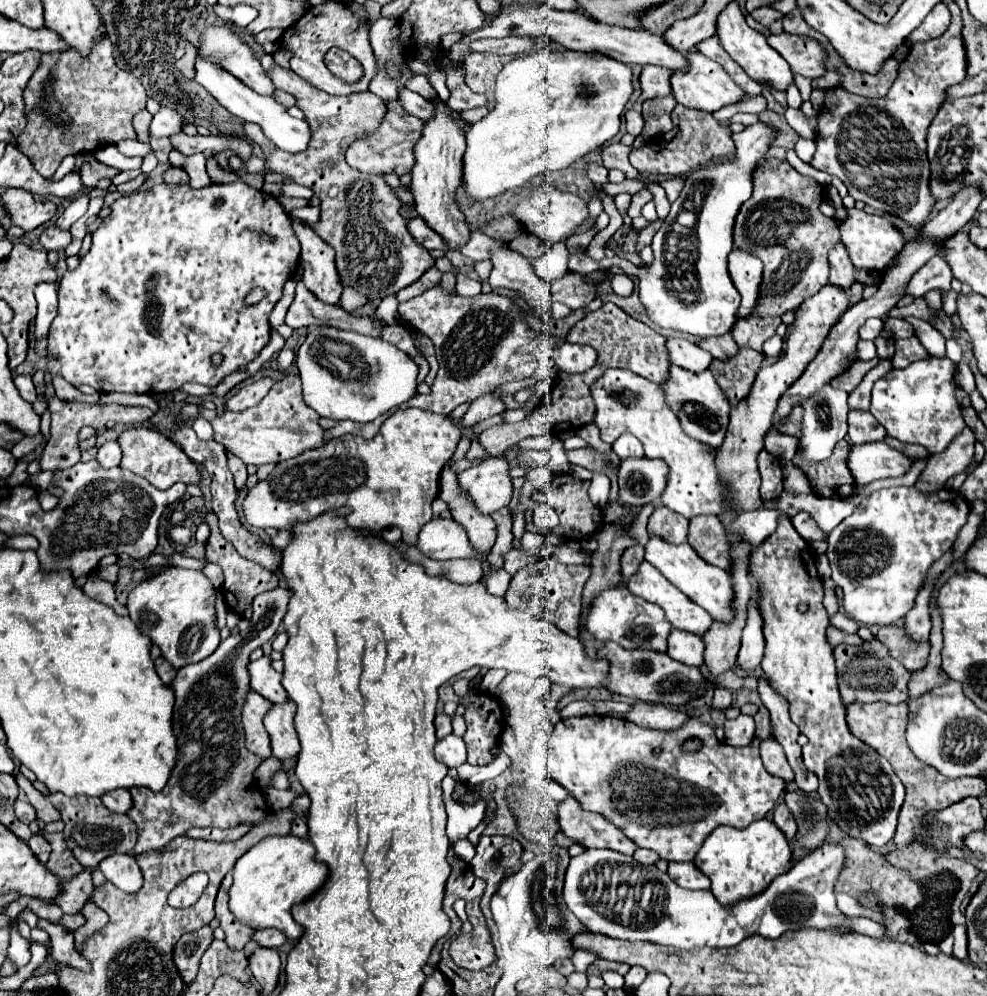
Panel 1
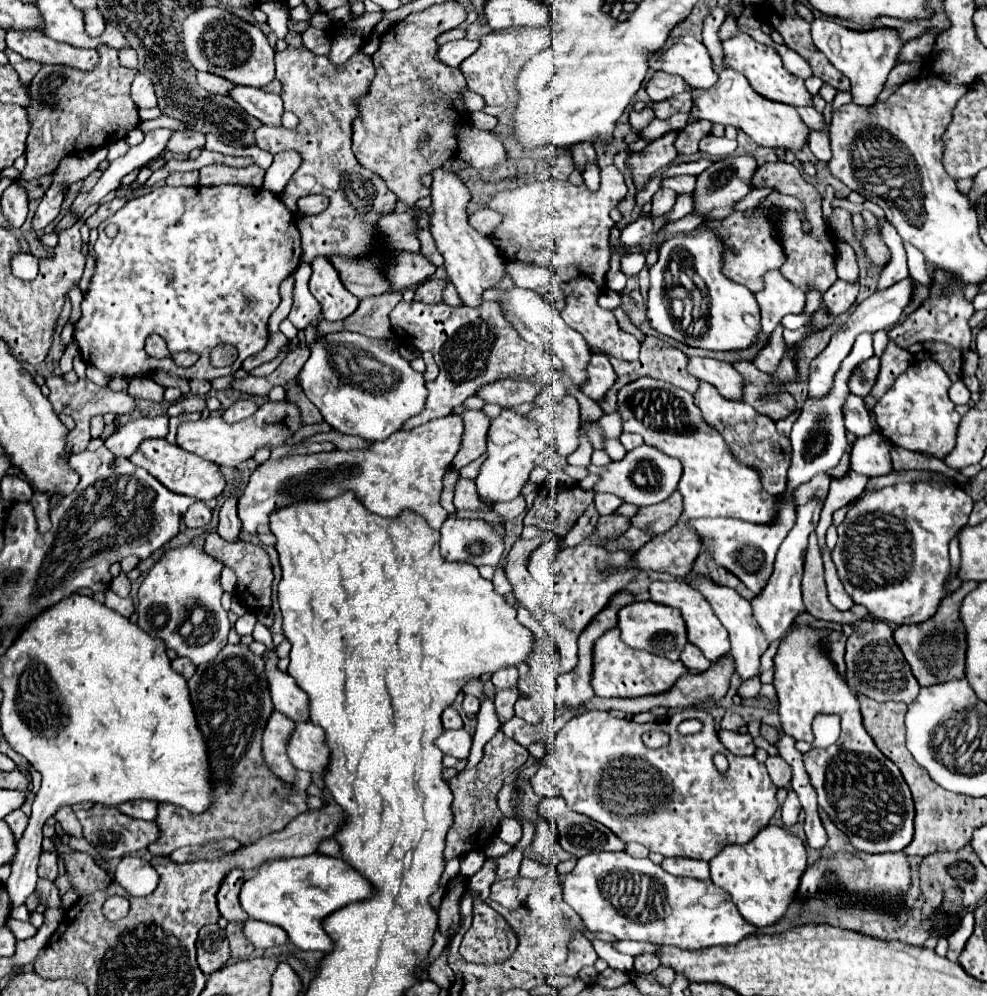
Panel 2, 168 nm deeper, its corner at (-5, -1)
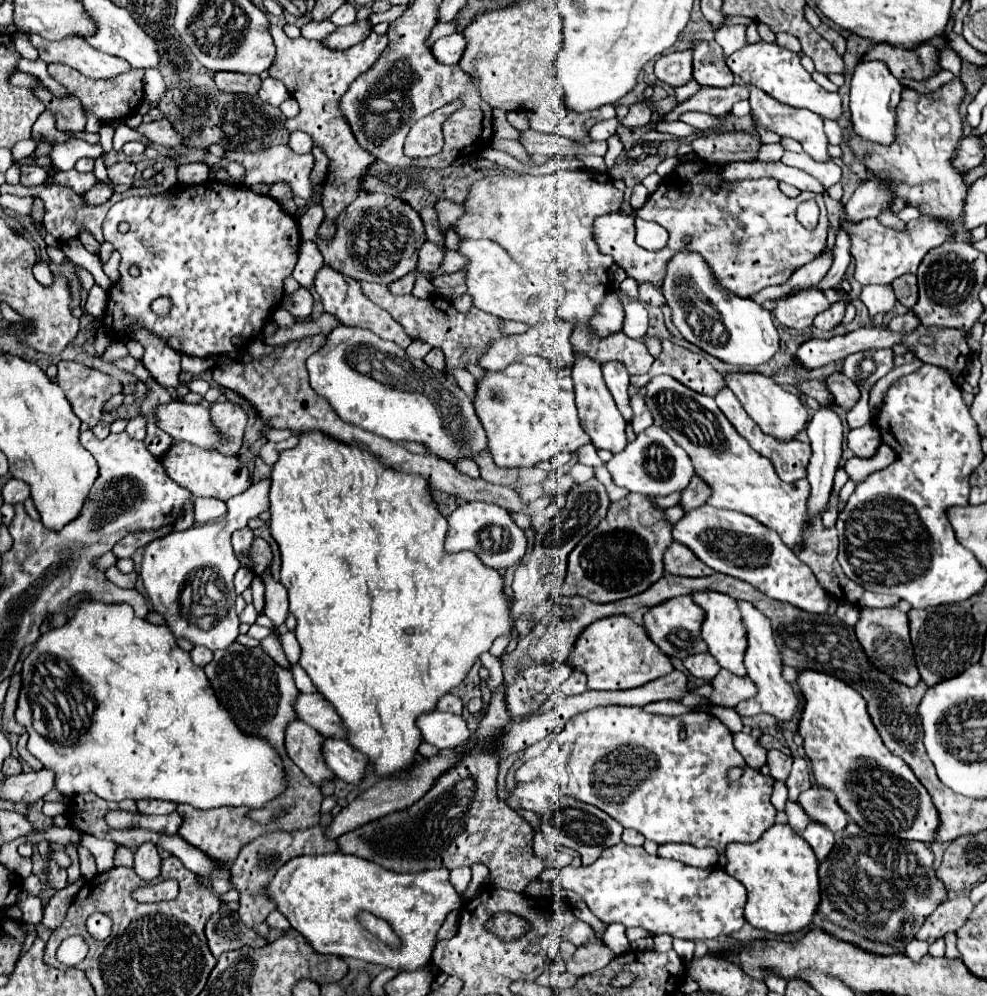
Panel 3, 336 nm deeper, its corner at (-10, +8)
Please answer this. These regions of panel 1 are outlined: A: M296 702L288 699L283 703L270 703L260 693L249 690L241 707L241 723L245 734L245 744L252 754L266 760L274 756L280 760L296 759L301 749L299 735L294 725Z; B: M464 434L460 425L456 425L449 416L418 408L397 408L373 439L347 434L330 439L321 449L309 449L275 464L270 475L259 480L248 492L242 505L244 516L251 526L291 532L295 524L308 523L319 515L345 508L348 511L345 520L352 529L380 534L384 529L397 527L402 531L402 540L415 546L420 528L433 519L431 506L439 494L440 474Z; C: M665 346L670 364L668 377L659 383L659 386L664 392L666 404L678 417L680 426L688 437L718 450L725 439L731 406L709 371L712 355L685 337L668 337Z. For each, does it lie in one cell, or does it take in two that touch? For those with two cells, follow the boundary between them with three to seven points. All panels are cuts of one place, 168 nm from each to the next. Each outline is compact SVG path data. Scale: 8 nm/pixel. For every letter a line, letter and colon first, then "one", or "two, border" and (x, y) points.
A: two, border (273, 704), (262, 718), (263, 726), (270, 740), (272, 755)
B: one
C: two, border (670, 364), (676, 364), (687, 370), (708, 370)

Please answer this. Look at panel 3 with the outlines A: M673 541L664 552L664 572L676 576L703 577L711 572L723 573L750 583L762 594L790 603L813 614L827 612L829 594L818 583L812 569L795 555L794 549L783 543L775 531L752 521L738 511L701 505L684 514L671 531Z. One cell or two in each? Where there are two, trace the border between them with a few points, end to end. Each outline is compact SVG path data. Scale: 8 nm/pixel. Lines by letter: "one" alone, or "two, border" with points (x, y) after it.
A: two, border (673, 540), (675, 539), (685, 544), (712, 570)

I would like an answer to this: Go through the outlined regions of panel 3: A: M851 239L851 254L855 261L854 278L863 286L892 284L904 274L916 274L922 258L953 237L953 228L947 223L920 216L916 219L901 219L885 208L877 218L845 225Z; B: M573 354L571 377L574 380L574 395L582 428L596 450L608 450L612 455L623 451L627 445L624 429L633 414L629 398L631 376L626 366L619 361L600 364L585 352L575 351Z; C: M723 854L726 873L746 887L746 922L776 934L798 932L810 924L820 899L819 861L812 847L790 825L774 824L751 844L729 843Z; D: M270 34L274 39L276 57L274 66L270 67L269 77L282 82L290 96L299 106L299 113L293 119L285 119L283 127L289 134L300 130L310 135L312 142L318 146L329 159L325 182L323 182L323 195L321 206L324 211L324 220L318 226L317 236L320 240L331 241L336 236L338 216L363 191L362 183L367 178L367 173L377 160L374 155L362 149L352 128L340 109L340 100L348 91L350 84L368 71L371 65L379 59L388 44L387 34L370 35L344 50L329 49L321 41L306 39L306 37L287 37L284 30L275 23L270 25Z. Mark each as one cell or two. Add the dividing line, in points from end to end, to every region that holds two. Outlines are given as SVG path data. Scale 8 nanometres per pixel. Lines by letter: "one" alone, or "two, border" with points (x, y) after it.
A: two, border (877, 217), (881, 224), (899, 231), (903, 231), (906, 228), (907, 221)
B: two, border (601, 364), (600, 370), (603, 381), (611, 394), (614, 406), (627, 422)
C: one
D: one

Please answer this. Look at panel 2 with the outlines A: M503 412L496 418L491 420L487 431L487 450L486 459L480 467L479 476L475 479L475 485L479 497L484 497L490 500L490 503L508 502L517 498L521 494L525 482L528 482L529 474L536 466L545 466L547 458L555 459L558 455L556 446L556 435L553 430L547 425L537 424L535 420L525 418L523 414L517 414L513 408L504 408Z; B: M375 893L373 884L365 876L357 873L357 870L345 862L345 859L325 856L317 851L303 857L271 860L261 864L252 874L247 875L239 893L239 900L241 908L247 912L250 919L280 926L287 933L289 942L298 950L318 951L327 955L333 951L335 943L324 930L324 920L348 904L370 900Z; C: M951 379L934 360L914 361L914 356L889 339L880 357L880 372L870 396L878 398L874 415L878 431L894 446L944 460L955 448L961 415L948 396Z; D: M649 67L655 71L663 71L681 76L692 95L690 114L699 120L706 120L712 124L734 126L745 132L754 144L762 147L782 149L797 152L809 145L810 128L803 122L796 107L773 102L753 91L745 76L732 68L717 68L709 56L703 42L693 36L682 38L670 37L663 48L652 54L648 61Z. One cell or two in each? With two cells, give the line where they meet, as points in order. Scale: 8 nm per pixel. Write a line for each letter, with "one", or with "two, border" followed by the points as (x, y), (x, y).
A: one
B: one
C: two, border (913, 360), (894, 380), (878, 399)
D: two, border (719, 70), (716, 81), (709, 87), (690, 89)

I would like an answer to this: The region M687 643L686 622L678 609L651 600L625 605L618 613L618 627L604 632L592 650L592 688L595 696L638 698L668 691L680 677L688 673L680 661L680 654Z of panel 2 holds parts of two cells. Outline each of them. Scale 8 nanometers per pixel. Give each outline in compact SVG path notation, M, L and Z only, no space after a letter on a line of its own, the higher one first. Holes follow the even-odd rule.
M651 600L625 605L618 613L618 628L621 640L630 648L644 650L671 661L680 661L680 654L688 643L686 622L681 612Z
M613 627L604 632L592 650L592 688L601 698L638 698L659 695L668 691L676 681L688 673L681 661L671 661L644 650L627 646L620 638L620 630Z

